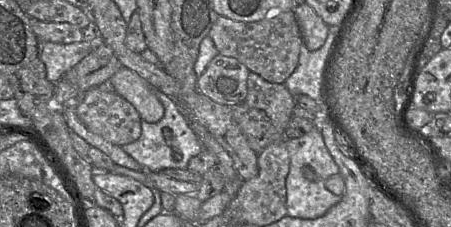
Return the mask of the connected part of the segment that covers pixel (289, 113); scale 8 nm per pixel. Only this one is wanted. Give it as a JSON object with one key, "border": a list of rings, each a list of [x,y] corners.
{"border":[[[249,71],[247,95],[243,102],[264,111],[279,132],[284,132],[293,116],[295,97],[284,84],[272,83]]]}

